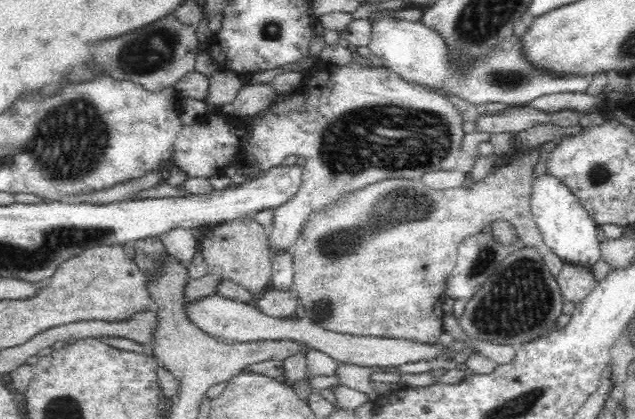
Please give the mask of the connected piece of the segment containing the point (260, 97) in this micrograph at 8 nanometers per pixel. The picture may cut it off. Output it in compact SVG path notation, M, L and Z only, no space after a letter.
M249 80L242 85L236 98L228 104L221 105L225 114L232 114L245 118L256 110L264 110L277 96L274 87L268 83L250 83Z

